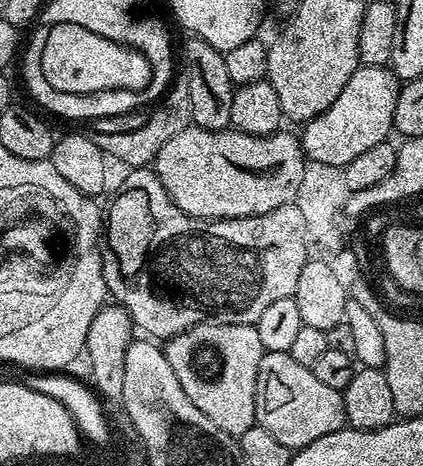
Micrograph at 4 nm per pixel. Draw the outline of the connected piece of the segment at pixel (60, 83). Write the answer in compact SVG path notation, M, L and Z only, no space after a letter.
M74 24L50 27L42 48L42 71L50 85L62 93L74 94L140 89L152 77L152 65L141 52Z

